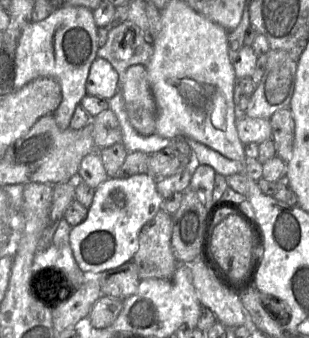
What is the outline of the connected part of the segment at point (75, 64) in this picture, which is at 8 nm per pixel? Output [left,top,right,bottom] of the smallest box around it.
[13,6,98,129]

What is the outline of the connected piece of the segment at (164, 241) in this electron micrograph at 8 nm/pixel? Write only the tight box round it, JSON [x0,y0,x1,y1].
[132,209,179,280]

